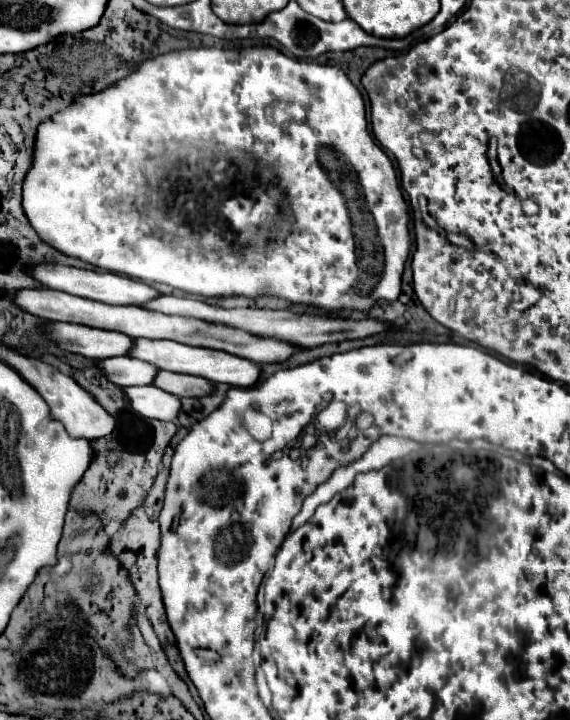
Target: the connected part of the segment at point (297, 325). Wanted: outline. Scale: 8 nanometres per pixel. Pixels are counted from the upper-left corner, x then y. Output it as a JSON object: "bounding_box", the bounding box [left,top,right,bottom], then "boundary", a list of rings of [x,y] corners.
{"bounding_box":[141,295,387,349],"boundary":[[[161,295],[159,299],[153,299],[151,303],[141,305],[149,311],[159,311],[165,315],[183,315],[183,317],[195,317],[203,319],[209,323],[219,323],[235,329],[243,329],[251,335],[259,337],[273,337],[285,343],[291,343],[299,349],[313,349],[323,343],[335,343],[335,341],[345,341],[345,339],[361,339],[373,333],[379,333],[387,329],[381,321],[365,319],[365,321],[351,321],[351,319],[339,319],[339,317],[315,317],[315,315],[295,315],[291,311],[271,311],[271,309],[223,309],[223,307],[213,307],[203,301],[187,299],[187,297],[171,297],[171,295]]]}

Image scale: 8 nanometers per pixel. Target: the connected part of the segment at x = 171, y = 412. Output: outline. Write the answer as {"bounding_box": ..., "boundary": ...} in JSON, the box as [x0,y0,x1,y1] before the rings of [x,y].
{"bounding_box":[123,385,181,421],"boundary":[[[155,385],[123,387],[123,391],[129,397],[131,407],[143,417],[159,421],[175,421],[181,411],[181,401],[171,393],[157,389]]]}

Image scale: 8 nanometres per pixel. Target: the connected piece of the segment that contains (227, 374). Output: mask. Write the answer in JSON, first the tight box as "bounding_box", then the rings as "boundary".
{"bounding_box":[131,339,259,387],"boundary":[[[135,339],[135,347],[131,347],[131,357],[141,359],[145,363],[153,363],[159,369],[165,371],[175,371],[175,373],[189,373],[189,375],[199,375],[205,377],[207,381],[213,383],[225,383],[235,385],[235,387],[251,387],[259,379],[259,367],[251,363],[249,359],[225,353],[225,351],[215,351],[215,349],[205,349],[205,347],[191,347],[185,343],[177,341],[163,341],[163,339]]]}

